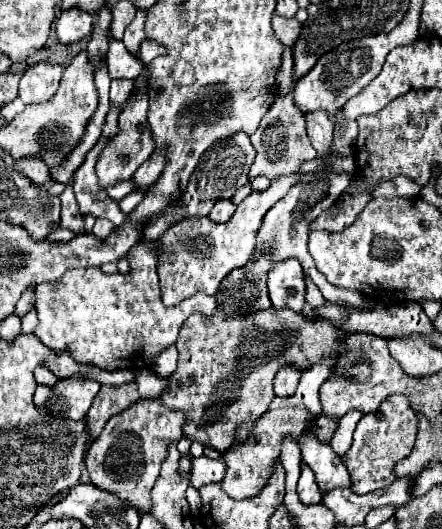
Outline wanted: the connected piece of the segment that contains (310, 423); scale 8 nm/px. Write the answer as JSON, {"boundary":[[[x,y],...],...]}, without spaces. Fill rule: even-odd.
{"boundary":[[[282,407],[274,411],[266,411],[252,427],[250,435],[242,443],[232,443],[230,449],[224,455],[226,473],[220,481],[220,487],[232,497],[232,499],[248,499],[258,495],[258,491],[268,483],[276,463],[280,461],[280,445],[284,437],[292,437],[294,441],[300,441],[298,437],[304,431],[312,431],[322,443],[330,443],[334,431],[338,429],[338,419],[328,419],[328,415],[308,415],[306,407]]]}

